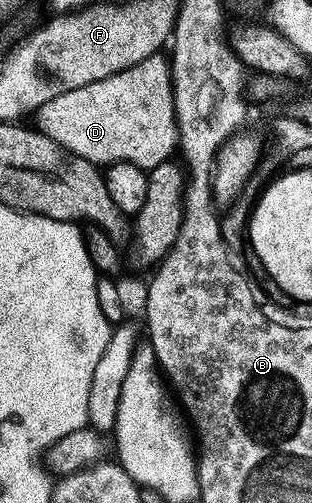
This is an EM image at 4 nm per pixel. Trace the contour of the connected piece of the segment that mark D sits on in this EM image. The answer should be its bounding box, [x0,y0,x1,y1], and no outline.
[35,52,178,172]

